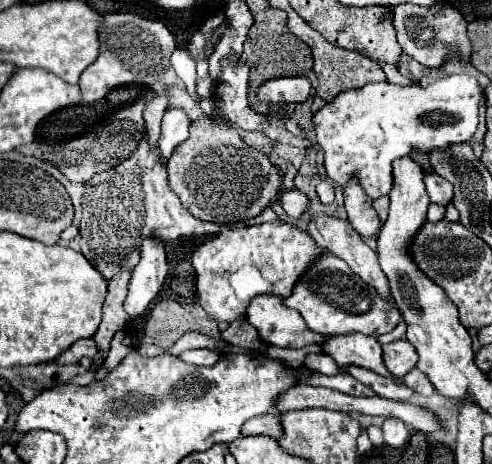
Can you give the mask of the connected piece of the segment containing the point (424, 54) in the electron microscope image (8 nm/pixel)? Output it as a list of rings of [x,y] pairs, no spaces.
[[[397,5],[393,9],[393,27],[401,49],[415,61],[429,69],[439,69],[445,65],[449,53],[457,53],[461,61],[471,57],[471,41],[467,37],[467,21],[451,5],[441,7],[419,7],[419,5]]]

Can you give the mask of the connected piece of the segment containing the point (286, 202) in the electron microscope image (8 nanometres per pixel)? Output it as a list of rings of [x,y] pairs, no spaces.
[[[283,189],[281,191],[281,203],[291,217],[299,217],[307,207],[307,197],[295,189]]]

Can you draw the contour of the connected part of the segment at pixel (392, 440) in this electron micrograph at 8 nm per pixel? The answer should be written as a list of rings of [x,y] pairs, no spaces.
[[[385,419],[383,435],[389,447],[401,447],[411,437],[411,431],[409,427],[405,427],[405,423],[401,423],[401,419]]]

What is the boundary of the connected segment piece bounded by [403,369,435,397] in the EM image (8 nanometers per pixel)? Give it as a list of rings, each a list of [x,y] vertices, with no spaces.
[[[411,369],[405,377],[403,377],[405,383],[409,383],[409,387],[413,387],[415,393],[423,395],[423,397],[429,397],[435,393],[435,387],[431,385],[431,381],[427,379],[425,373],[421,373],[419,369]]]

